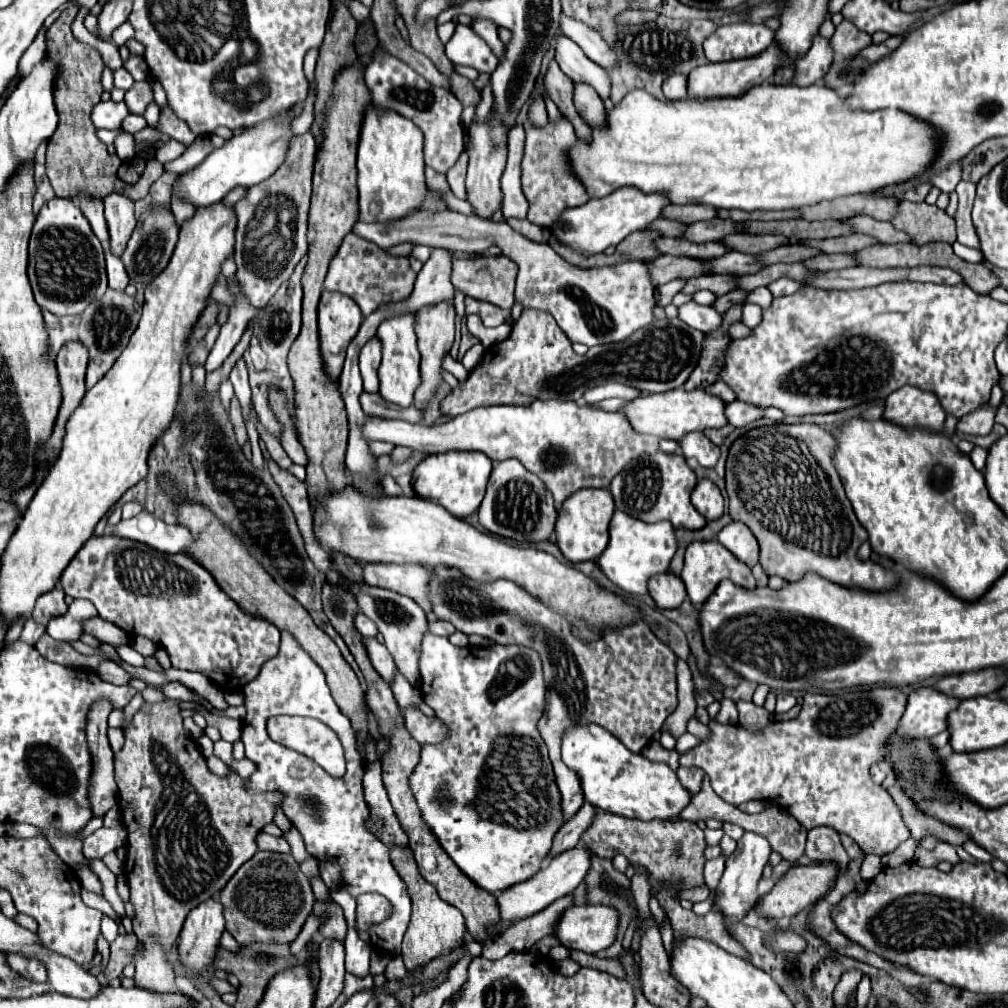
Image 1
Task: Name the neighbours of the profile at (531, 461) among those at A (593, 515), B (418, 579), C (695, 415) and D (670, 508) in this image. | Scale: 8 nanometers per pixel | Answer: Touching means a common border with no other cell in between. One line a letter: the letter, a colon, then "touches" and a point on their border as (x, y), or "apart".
A: touches (580, 490)
B: apart
C: touches (636, 430)
D: touches (628, 462)

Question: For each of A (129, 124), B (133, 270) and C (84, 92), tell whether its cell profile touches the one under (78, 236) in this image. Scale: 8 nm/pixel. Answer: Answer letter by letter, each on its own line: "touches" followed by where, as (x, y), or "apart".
A: apart
B: apart
C: touches (63, 197)

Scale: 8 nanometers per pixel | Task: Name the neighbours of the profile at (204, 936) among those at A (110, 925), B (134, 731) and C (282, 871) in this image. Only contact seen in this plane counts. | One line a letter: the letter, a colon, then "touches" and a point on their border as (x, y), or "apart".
A: apart
B: touches (189, 912)
C: touches (222, 911)

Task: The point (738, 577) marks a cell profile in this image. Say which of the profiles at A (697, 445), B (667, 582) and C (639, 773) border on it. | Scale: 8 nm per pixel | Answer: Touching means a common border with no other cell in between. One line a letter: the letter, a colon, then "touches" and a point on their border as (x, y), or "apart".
A: apart
B: touches (683, 584)
C: apart

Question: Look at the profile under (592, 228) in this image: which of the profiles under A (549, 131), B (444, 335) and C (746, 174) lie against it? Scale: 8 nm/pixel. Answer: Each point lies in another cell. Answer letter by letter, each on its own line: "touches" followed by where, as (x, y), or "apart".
A: touches (566, 208)
B: apart
C: touches (638, 189)

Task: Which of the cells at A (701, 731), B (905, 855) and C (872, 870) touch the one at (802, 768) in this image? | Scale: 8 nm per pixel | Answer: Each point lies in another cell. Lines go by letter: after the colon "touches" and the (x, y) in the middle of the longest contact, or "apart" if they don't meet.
A: touches (710, 735)
B: touches (896, 846)
C: touches (874, 853)

